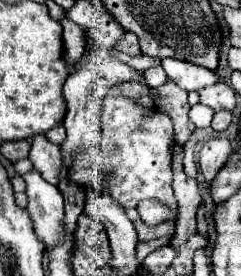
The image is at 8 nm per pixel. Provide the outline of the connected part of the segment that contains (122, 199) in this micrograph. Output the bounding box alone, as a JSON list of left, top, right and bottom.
[69,83,177,241]

